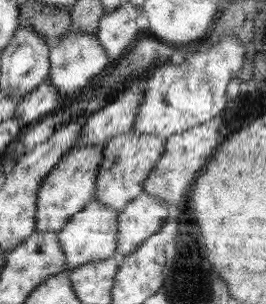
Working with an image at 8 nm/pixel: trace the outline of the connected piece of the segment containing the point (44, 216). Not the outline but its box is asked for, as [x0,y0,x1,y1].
[35,142,106,233]

